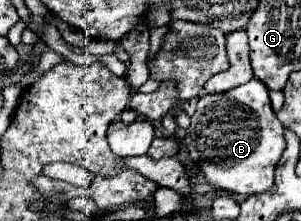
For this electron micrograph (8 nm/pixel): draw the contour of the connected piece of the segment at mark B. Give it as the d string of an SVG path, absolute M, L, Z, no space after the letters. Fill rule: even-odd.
M257 78L223 94L201 96L183 142L207 184L245 196L267 192L273 186L273 174L285 150L283 124L271 108L267 86Z

